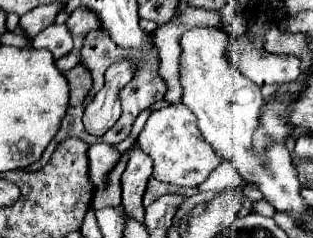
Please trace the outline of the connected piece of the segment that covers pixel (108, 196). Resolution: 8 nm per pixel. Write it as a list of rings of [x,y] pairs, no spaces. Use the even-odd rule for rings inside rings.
[[[126,151],[120,159],[120,163],[116,163],[116,167],[112,167],[112,171],[108,173],[108,179],[106,179],[106,185],[102,191],[96,193],[96,199],[92,201],[92,207],[94,209],[102,209],[102,207],[118,207],[120,205],[120,175],[124,173],[126,169],[126,163],[128,163],[128,157],[130,157],[130,151]]]

